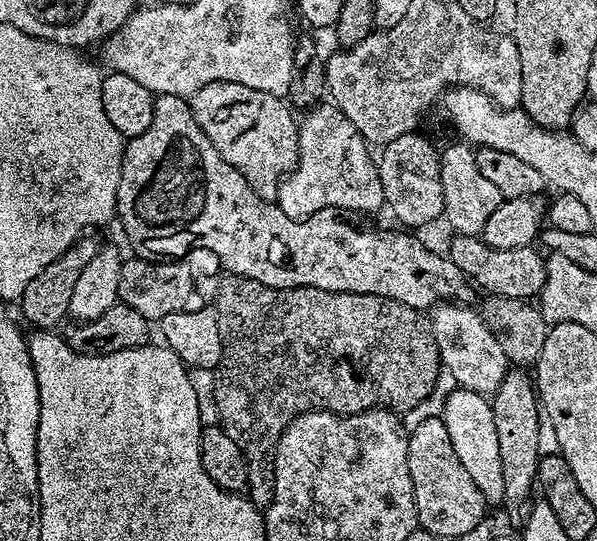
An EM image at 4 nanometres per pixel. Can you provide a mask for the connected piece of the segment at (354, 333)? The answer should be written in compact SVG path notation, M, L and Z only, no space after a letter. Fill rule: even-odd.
M227 274L219 282L218 298L212 304L218 310L218 324L222 338L222 360L219 361L214 377L214 401L217 408L217 422L226 431L228 437L239 446L240 453L247 467L247 485L245 494L251 503L259 509L269 507L274 496L274 458L276 445L280 441L282 431L298 415L309 411L332 411L335 415L355 415L368 411L372 407L385 405L395 413L410 411L418 407L434 391L438 383L438 371L443 370L442 359L438 356L438 346L430 328L430 319L423 312L412 309L400 301L392 301L388 297L375 295L357 295L343 291L325 291L315 287L269 287L260 281L252 281L248 277Z

